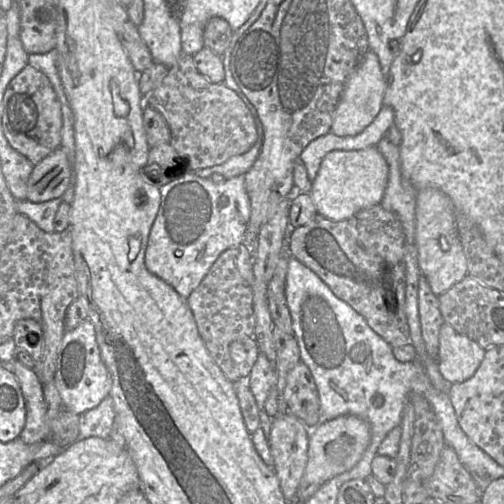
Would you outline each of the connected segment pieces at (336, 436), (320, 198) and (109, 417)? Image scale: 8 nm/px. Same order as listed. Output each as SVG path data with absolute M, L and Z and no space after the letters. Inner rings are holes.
M355 415L338 416L311 429L308 461L298 488L298 497L307 501L325 482L351 470L361 460L370 441L369 423Z
M376 146L358 151L334 150L323 158L309 194L319 215L335 222L346 220L360 210L380 204L388 173L386 159Z
M108 395L96 407L79 416L80 424L77 440L89 437L109 438L115 418L112 398Z

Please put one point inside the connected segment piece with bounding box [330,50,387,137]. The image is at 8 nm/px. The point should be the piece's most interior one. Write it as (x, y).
(361, 101)

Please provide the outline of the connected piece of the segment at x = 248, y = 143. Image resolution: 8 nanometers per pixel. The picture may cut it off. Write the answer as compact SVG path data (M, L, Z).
M182 52L176 63L168 68L161 83L144 95L144 102L162 114L170 129L170 144L189 160L191 170L198 170L227 161L247 152L257 141L254 117L241 98L223 83L213 83L196 68L192 55Z

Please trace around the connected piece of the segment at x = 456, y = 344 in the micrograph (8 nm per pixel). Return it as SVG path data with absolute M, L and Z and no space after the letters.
M446 322L440 327L438 365L442 376L450 383L471 378L479 368L486 350L467 336L457 333Z

